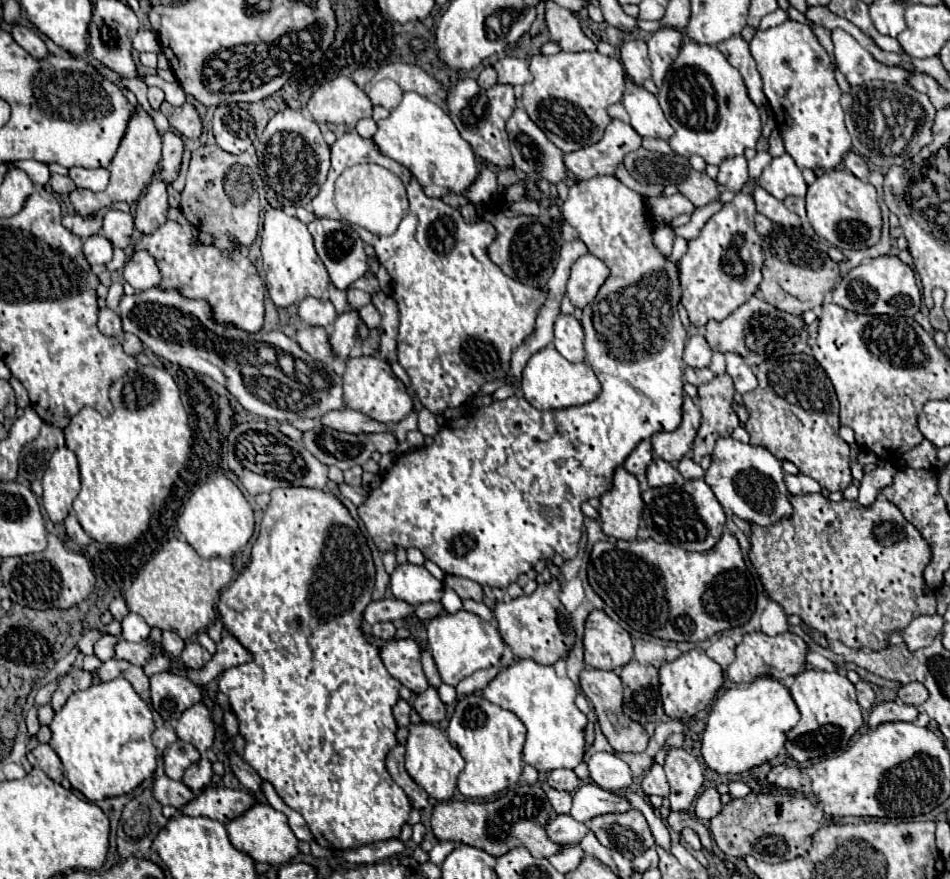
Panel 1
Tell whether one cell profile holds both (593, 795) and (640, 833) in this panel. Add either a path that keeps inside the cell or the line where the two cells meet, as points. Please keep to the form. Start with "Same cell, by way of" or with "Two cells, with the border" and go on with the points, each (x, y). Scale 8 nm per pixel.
Two cells, with the border (588, 824), (588, 822), (591, 821), (591, 819), (594, 819), (599, 815), (624, 813), (625, 811), (632, 809), (634, 806)

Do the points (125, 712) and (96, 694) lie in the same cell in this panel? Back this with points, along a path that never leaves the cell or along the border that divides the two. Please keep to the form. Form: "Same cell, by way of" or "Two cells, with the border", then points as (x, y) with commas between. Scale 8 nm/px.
Same cell, by way of (111, 701)

